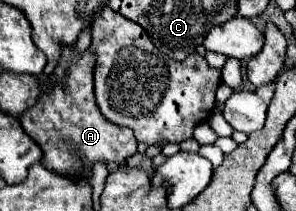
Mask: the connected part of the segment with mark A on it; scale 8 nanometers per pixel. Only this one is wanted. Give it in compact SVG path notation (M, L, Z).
M65 47L63 57L61 57L59 65L55 67L55 73L49 77L51 85L45 91L41 91L35 107L31 107L29 111L25 111L19 117L27 135L31 135L31 139L35 139L39 143L39 147L43 149L43 159L41 159L43 167L57 175L67 175L67 177L77 177L77 179L83 177L83 165L79 161L83 157L91 165L97 161L121 165L123 161L127 161L131 155L137 153L137 141L133 137L133 131L127 127L109 123L99 111L99 107L95 103L95 95L93 95L93 65L95 65L95 55L89 49L83 55L73 55L73 47Z

